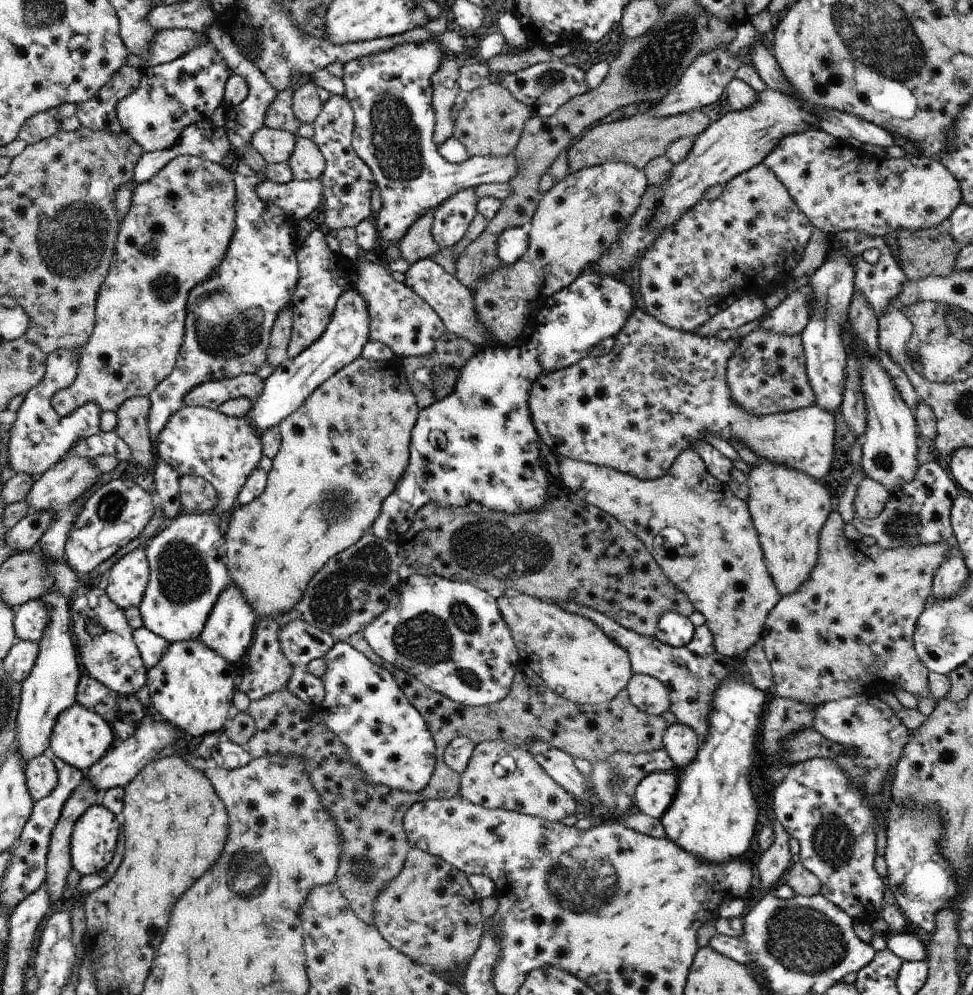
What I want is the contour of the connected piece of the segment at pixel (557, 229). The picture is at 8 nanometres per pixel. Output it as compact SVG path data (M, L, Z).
M606 161L569 172L543 194L544 198L541 199L536 214L530 222L532 230L528 250L513 265L504 264L498 267L497 271L482 277L477 287L471 290L477 319L489 331L494 342L502 344L515 342L528 326L529 318L540 302L568 287L580 273L590 270L590 265L597 263L612 245L619 242L623 228L639 207L642 195L648 187L642 169L622 161Z

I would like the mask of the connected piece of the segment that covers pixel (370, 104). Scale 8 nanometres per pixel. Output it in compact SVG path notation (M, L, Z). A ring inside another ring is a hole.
M428 39L420 42L403 42L388 50L370 53L343 64L343 83L345 94L356 113L353 148L358 156L371 168L382 200L375 227L380 247L385 251L389 244L399 243L405 238L409 228L418 219L449 200L457 192L474 188L482 183L507 183L519 167L515 154L505 157L468 157L461 163L447 161L433 141L436 126L432 106L433 88L431 76L441 68L446 60L446 49L438 41Z

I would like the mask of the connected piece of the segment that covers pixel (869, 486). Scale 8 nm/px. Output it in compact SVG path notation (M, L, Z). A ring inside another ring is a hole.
M864 478L857 487L853 502L856 516L863 519L876 518L891 495L891 490L884 485Z

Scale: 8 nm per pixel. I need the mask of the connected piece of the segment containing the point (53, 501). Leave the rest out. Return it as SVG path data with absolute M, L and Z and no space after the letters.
M69 453L64 459L50 467L44 475L40 475L33 482L30 492L27 494L26 502L31 506L32 511L51 510L59 511L66 505L88 491L100 478L102 472L93 463L92 458L86 458L82 455L73 455Z

